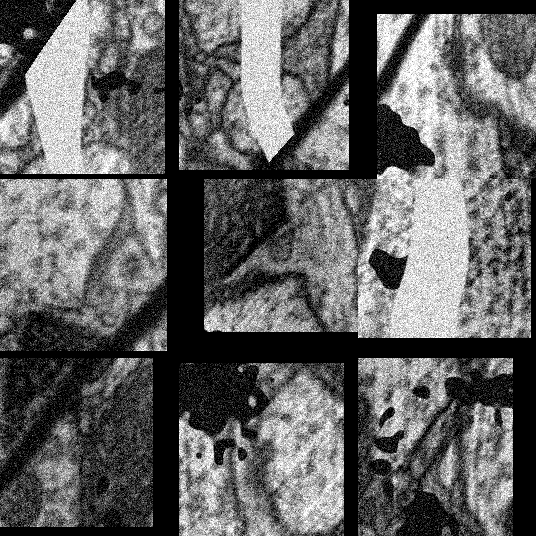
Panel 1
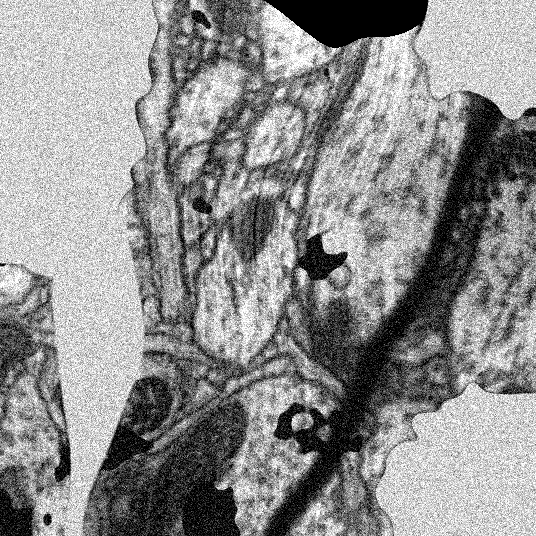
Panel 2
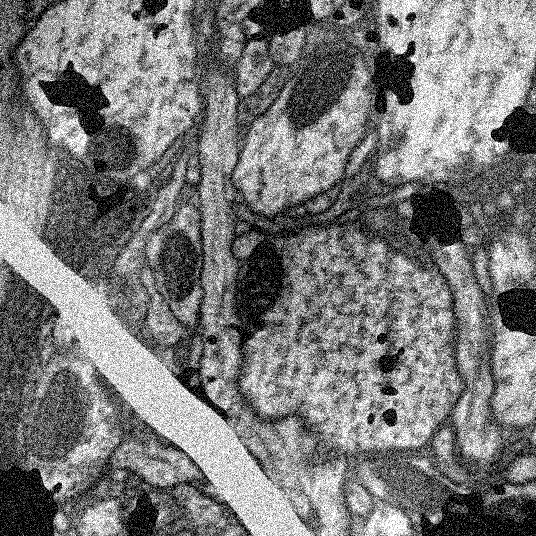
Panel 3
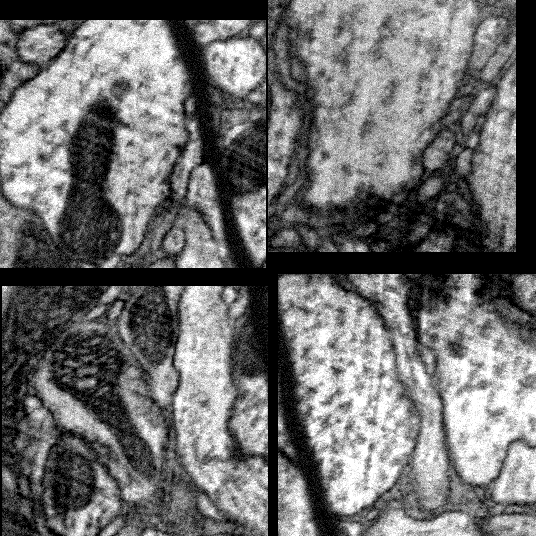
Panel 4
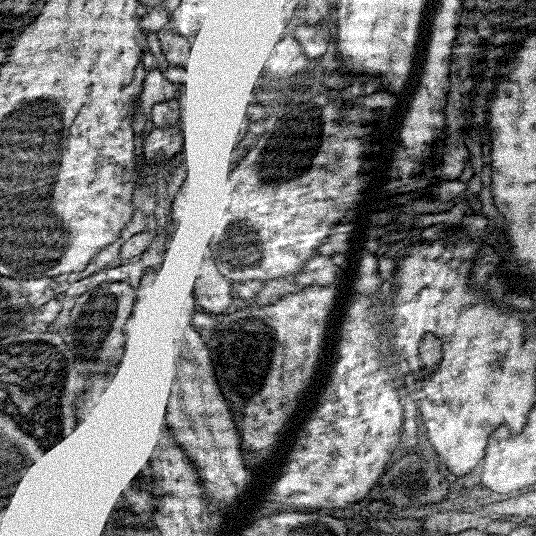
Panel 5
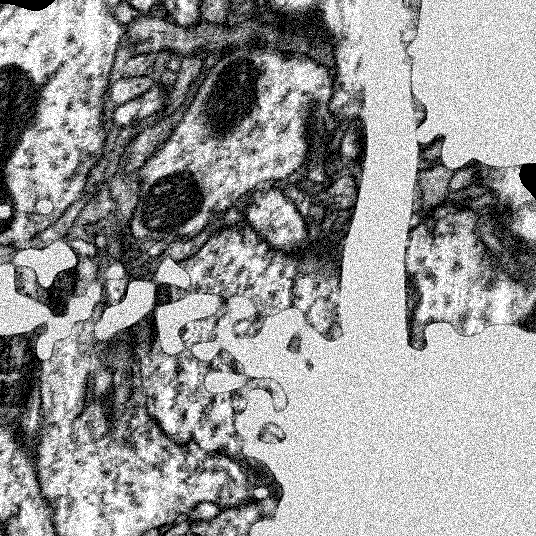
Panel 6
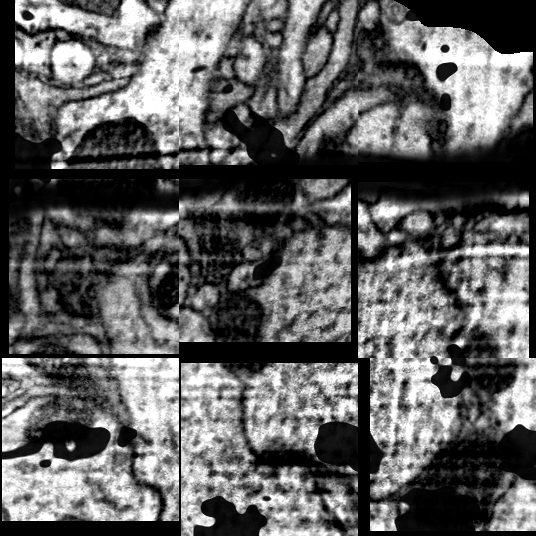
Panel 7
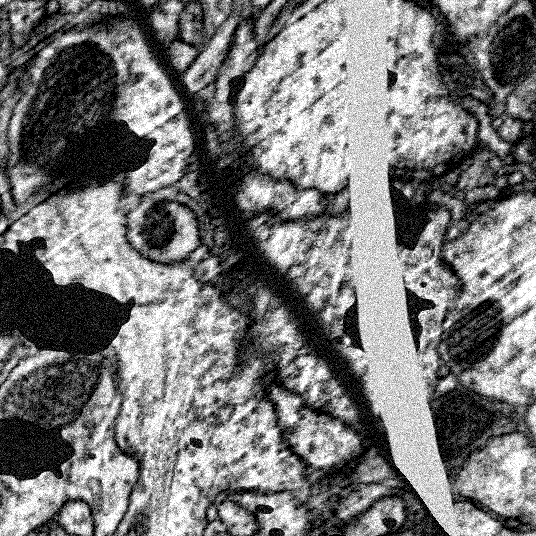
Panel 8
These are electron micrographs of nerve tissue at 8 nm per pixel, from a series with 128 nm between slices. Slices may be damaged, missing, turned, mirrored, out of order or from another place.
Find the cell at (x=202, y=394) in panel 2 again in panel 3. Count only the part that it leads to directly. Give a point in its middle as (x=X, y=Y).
(x=241, y=249)

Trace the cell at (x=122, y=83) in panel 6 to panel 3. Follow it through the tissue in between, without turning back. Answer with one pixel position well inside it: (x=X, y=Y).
(x=287, y=46)

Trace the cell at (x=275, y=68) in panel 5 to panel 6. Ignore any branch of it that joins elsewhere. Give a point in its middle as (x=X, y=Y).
(x=216, y=9)

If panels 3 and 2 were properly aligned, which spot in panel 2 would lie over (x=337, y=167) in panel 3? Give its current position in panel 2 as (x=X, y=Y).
(x=289, y=296)

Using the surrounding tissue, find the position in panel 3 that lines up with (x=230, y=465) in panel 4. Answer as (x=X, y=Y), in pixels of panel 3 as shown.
(x=251, y=387)

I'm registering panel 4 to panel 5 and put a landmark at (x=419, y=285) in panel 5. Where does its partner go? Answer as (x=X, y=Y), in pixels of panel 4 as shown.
(x=443, y=285)

